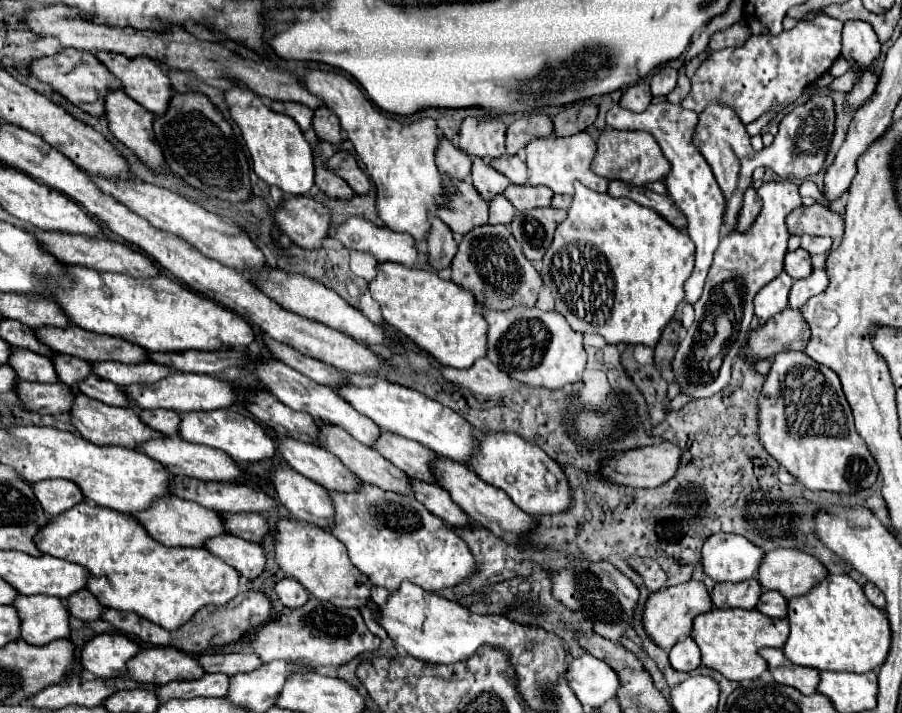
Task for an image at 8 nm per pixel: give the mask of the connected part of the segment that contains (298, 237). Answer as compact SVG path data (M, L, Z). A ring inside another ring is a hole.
M287 197L287 209L275 211L275 223L303 249L319 249L331 231L331 211L311 197Z

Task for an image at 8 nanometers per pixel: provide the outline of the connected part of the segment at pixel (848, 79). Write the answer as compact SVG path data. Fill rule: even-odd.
M847 71L845 75L837 77L837 79L829 85L829 89L831 89L831 91L841 91L841 93L847 93L847 91L851 91L851 87L855 85L855 81L857 81L855 71Z

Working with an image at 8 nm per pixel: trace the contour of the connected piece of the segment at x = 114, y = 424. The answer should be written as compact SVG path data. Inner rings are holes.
M83 393L75 395L75 401L69 409L69 417L71 417L71 425L79 431L79 435L95 445L121 445L121 447L133 449L151 437L159 437L159 433L155 433L147 425L143 425L143 421L139 419L139 415L133 409L113 407L113 405L95 401Z

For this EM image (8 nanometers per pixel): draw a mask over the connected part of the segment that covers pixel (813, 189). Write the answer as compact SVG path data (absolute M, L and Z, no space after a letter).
M804 181L799 186L800 196L803 197L813 197L819 202L822 202L821 192L818 190L817 186L811 181Z

